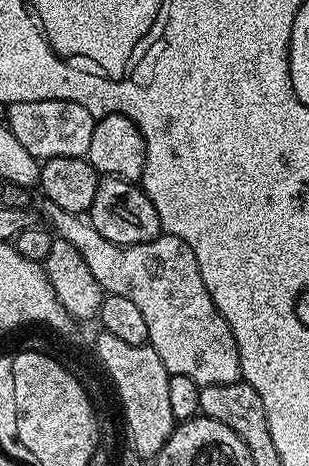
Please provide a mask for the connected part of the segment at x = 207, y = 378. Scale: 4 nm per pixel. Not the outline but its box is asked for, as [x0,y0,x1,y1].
[38,200,241,386]

